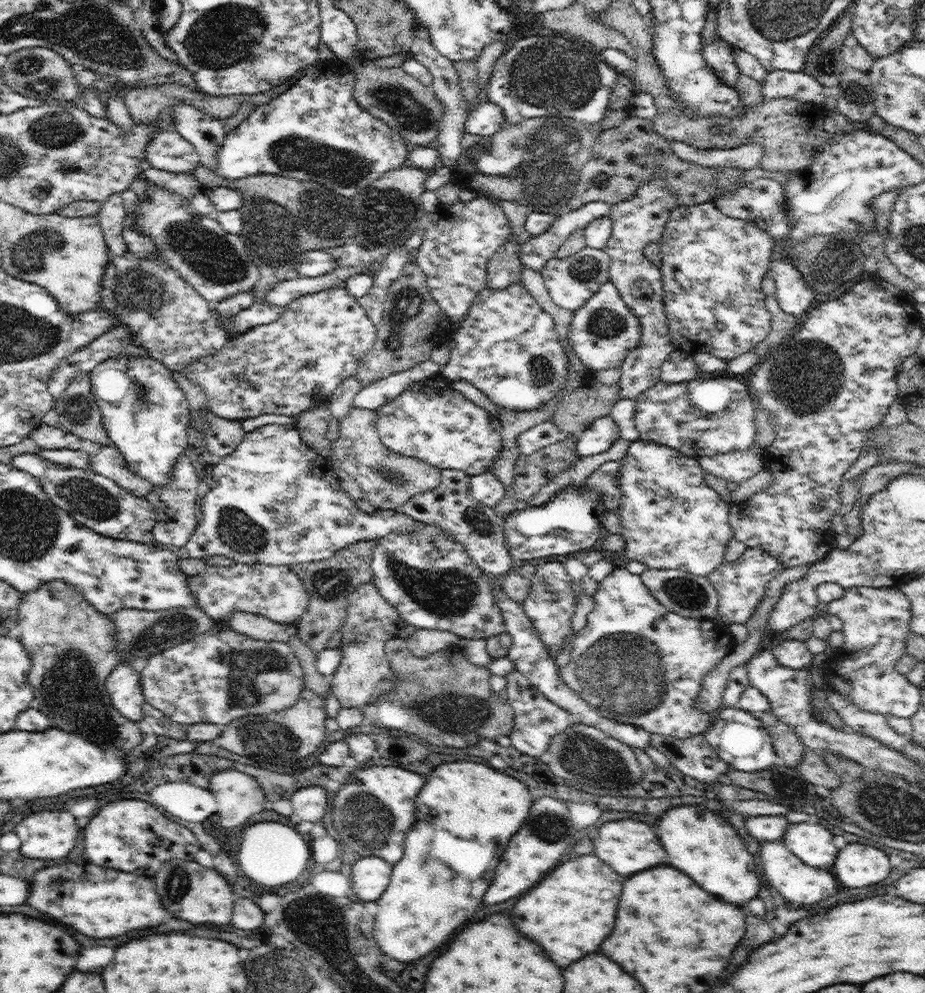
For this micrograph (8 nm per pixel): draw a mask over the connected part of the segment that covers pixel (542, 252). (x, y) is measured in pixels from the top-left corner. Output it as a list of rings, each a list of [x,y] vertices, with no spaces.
[[[592,201],[583,204],[576,210],[561,211],[546,232],[539,236],[531,236],[519,250],[519,258],[523,266],[534,272],[542,272],[557,250],[564,245],[566,239],[578,229],[586,229],[588,223],[596,218],[609,216],[611,205],[607,202]]]

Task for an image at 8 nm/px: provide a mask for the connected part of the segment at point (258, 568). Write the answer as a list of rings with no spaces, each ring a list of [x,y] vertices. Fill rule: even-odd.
[[[257,562],[218,567],[206,563],[204,573],[187,577],[198,608],[215,621],[228,622],[230,613],[236,609],[264,616],[280,624],[296,624],[309,607],[309,594],[306,587],[301,578],[286,565],[274,566]]]

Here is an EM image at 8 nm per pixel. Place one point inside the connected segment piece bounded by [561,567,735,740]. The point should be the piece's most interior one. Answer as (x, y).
(638, 663)

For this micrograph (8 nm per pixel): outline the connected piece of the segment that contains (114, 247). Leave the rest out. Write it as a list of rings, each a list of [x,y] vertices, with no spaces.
[[[121,193],[111,194],[97,214],[104,240],[111,256],[122,256],[127,247],[122,231],[126,218],[124,199]]]

